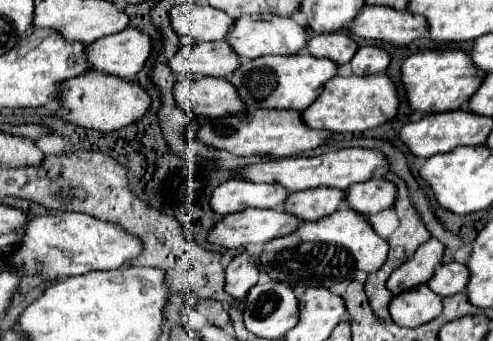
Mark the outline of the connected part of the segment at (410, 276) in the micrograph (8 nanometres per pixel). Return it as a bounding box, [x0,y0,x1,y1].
[388,239,444,295]

